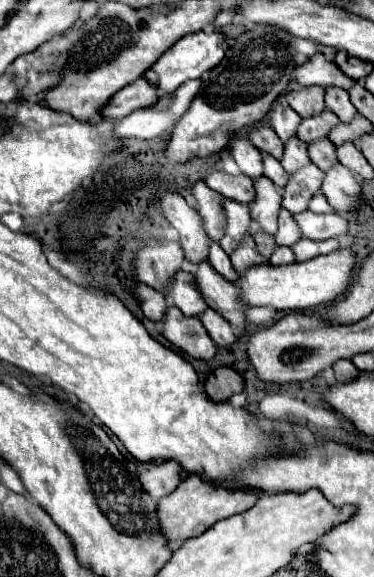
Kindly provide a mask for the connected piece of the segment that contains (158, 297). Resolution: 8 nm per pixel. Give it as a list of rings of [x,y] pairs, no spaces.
[[[139,283],[135,287],[135,295],[139,299],[139,305],[141,305],[141,311],[145,313],[147,319],[153,319],[153,321],[161,321],[163,315],[165,315],[165,297],[163,293],[159,293],[157,289],[145,285],[145,283]]]

